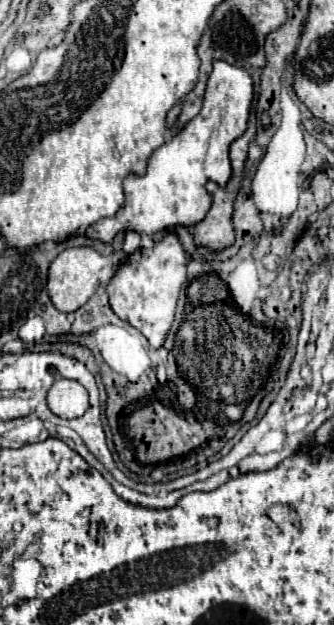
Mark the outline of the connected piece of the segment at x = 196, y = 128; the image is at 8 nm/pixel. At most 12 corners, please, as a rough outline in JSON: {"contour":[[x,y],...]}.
{"contour":[[214,61],[202,111],[124,179],[114,217],[88,227],[156,235],[210,209],[232,175],[254,83]]}

